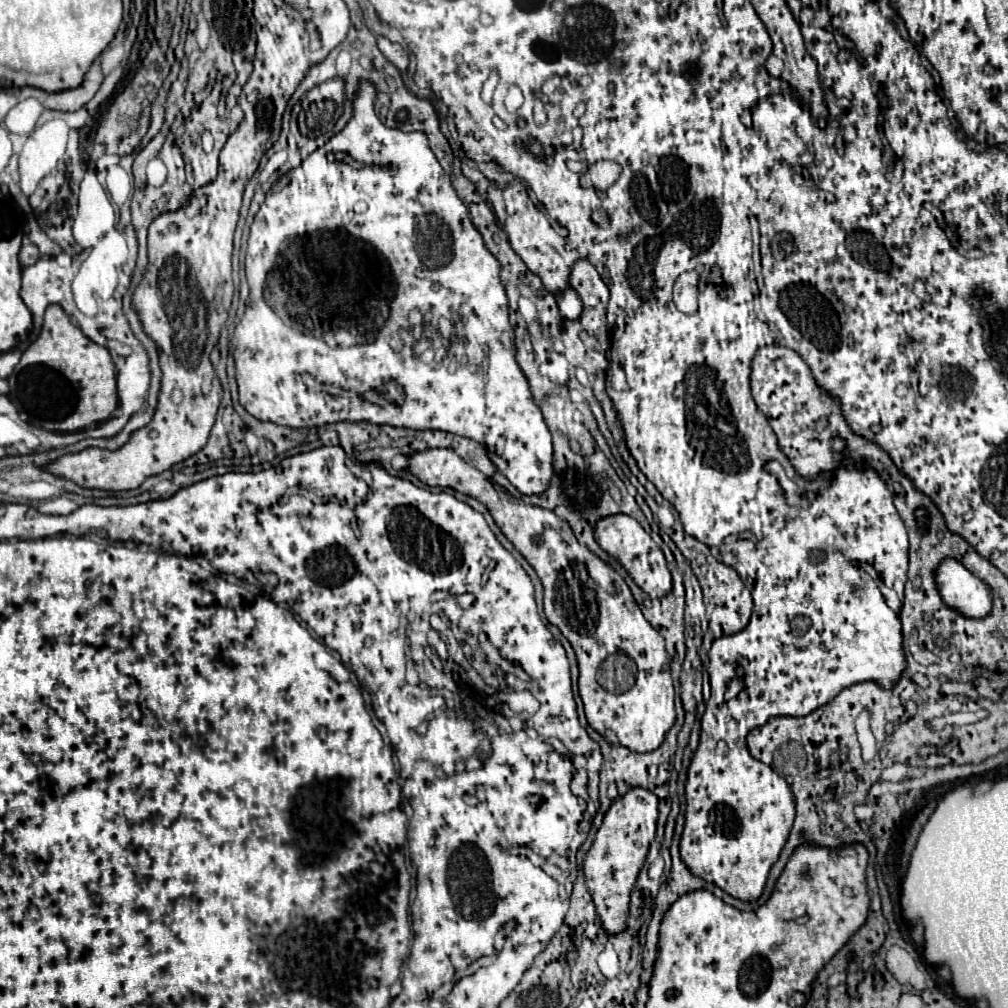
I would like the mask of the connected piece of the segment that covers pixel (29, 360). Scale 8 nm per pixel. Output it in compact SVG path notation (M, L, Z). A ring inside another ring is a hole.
M51 304L45 312L45 324L39 338L23 352L21 362L15 366L9 382L9 400L15 404L19 414L33 426L51 430L51 432L77 432L95 424L101 424L113 416L119 406L117 400L117 378L115 364L105 346L91 342L83 332L71 322L65 310L59 304Z

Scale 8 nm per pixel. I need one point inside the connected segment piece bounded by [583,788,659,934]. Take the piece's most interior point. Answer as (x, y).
(611, 866)

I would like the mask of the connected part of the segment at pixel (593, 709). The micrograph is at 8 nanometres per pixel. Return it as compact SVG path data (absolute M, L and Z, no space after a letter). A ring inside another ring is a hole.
M429 448L415 452L409 456L407 470L427 486L453 488L487 506L495 524L541 578L545 590L545 616L563 632L577 654L579 694L585 704L589 726L599 734L613 730L619 744L629 750L655 750L675 722L673 680L669 674L665 640L645 620L625 580L607 562L581 546L571 528L552 511L531 504L527 506L521 500L507 496L505 490L497 492L495 484L485 474L469 466L453 450Z

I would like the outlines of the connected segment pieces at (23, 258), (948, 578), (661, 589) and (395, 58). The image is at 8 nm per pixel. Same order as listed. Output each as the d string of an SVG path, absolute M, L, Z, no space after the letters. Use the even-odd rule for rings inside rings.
M25 242L23 248L21 248L21 252L19 252L19 262L21 262L23 268L27 268L27 266L33 266L39 260L39 256L41 254L39 254L37 246L33 246L31 242Z
M943 560L935 572L935 580L943 600L957 608L963 616L983 618L991 610L991 594L987 584L975 578L957 560Z
M615 514L615 516L603 518L595 526L595 536L597 536L599 546L605 552L609 552L611 556L615 556L627 568L627 572L633 576L635 584L641 590L645 590L651 598L661 598L671 590L671 572L667 568L665 556L663 556L661 548L651 540L651 536L639 526L637 520L633 520L631 516L625 516L625 514Z
M379 38L379 48L381 48L381 52L383 52L401 72L407 72L409 56L407 56L407 52L403 50L401 44L393 44L393 42L385 40L385 38Z

